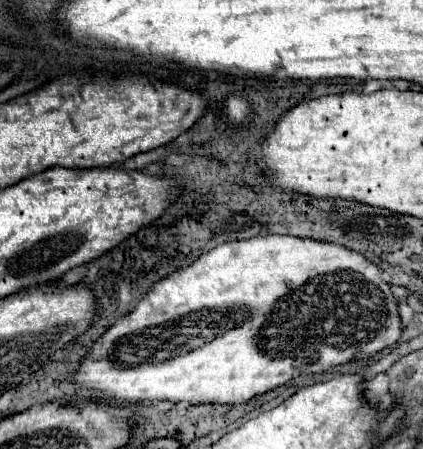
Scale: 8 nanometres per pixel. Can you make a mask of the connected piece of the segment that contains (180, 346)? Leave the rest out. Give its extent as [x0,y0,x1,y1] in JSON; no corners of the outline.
[76,235,402,405]

